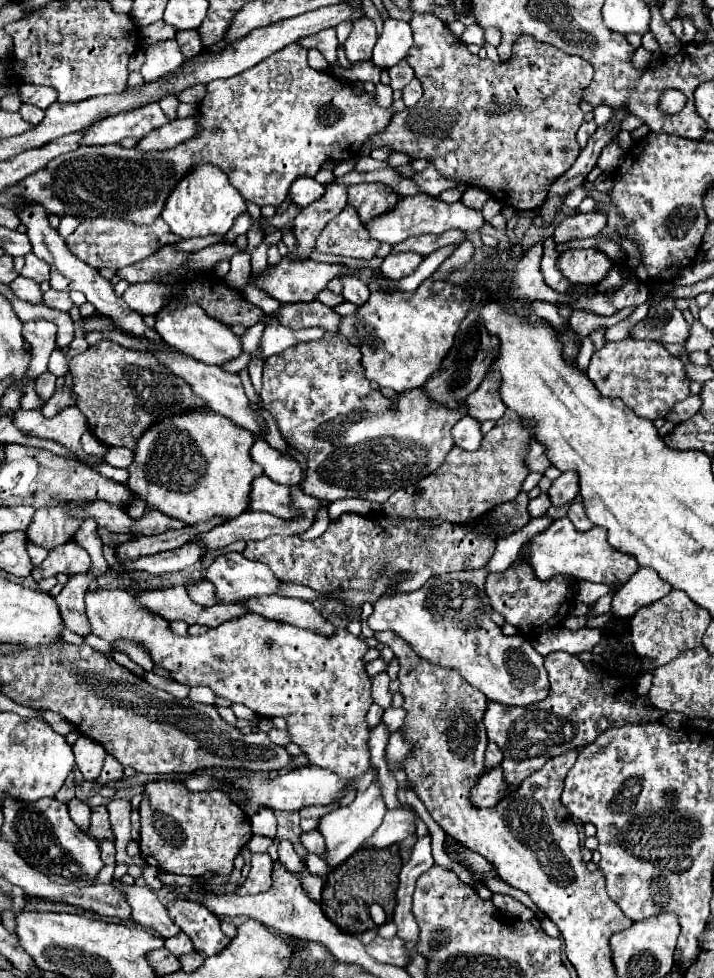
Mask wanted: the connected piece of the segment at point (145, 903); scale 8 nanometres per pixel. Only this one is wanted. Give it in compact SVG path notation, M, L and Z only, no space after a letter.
M112 881L118 889L126 893L126 899L132 907L132 919L148 929L156 929L164 939L174 937L180 933L180 927L174 925L174 921L168 917L166 907L156 899L156 895L146 887L122 887L120 881Z

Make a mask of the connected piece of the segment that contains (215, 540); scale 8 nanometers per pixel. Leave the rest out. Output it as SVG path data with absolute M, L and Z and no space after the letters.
M298 485L290 487L290 489L294 489L294 505L298 505L298 509L302 509L302 517L298 517L298 521L286 521L286 519L280 519L280 517L274 517L274 515L268 515L268 513L260 513L260 511L246 511L246 513L238 515L236 519L224 521L224 523L216 525L214 529L210 529L208 533L198 535L196 539L202 541L208 551L214 551L214 549L224 549L230 543L240 541L240 539L242 541L256 541L256 539L266 539L270 535L302 535L304 531L308 531L312 527L314 517L320 509L320 501L302 493L302 489Z

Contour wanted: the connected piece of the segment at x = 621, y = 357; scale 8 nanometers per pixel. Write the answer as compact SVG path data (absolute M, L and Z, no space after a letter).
M626 337L616 343L606 343L592 355L586 375L604 397L622 399L638 417L650 421L664 417L674 403L684 401L690 395L690 381L686 379L684 365L658 341Z

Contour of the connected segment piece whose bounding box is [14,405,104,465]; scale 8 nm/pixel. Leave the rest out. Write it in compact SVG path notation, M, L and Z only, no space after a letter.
M76 405L64 407L52 418L45 418L40 410L18 409L14 413L14 423L28 435L44 437L64 445L78 461L84 461L88 465L104 463L102 457L92 457L82 451L80 437L86 431L86 417L82 417L82 411Z

